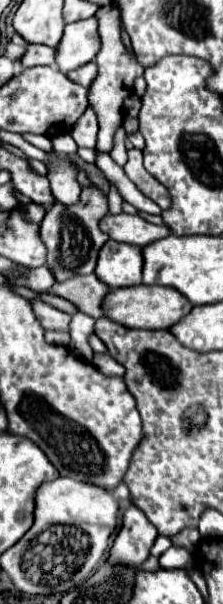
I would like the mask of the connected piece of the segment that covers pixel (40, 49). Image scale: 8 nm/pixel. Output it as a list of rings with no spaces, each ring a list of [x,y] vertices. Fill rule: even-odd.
[[[30,44],[30,48],[26,50],[24,58],[22,58],[22,66],[24,68],[32,68],[32,66],[52,66],[54,64],[54,48],[50,46],[42,46],[42,44]]]

